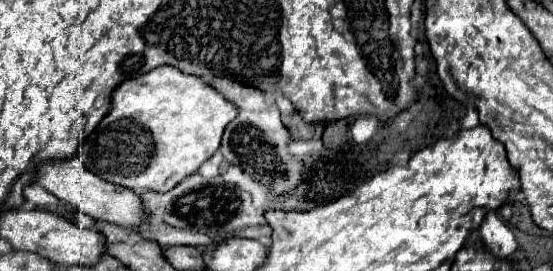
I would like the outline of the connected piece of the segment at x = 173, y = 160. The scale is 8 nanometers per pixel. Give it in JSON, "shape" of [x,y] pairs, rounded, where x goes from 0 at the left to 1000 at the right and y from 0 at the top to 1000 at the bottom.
{"shape":[[[289,244],[268,273],[235,288],[206,325],[195,421],[170,472],[166,494],[156,494],[148,509],[141,576],[156,627],[170,635],[192,672],[235,701],[268,694],[278,708],[304,708],[336,649],[351,642],[362,605],[394,554],[405,472],[427,435],[427,421],[430,406],[383,317],[369,310],[365,288],[333,273],[311,244]]]}

